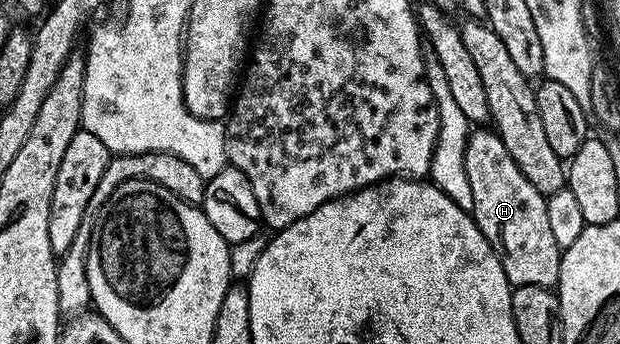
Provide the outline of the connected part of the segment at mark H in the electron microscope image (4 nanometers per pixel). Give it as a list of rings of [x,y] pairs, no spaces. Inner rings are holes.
[[[470,130],[465,164],[467,165],[467,181],[471,181],[473,220],[479,225],[483,237],[487,237],[487,241],[495,249],[503,265],[503,273],[507,273],[509,284],[513,287],[535,285],[550,289],[556,288],[559,281],[562,249],[555,243],[554,234],[551,233],[550,218],[547,217],[546,196],[541,195],[539,189],[535,189],[535,185],[527,181],[527,177],[523,177],[519,165],[515,165],[511,153],[507,153],[507,145],[503,145],[496,130]]]

